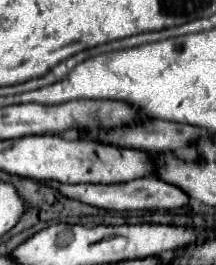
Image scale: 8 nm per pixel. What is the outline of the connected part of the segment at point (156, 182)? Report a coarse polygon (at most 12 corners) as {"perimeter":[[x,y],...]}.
{"perimeter":[[160,177],[114,185],[50,183],[110,211],[180,209],[188,195]]}

